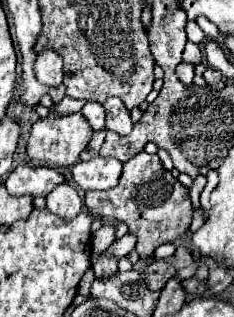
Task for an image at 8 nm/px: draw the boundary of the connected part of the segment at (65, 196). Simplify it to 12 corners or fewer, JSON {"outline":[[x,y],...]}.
{"outline":[[59,184],[47,196],[49,212],[69,220],[83,210],[77,188]]}

